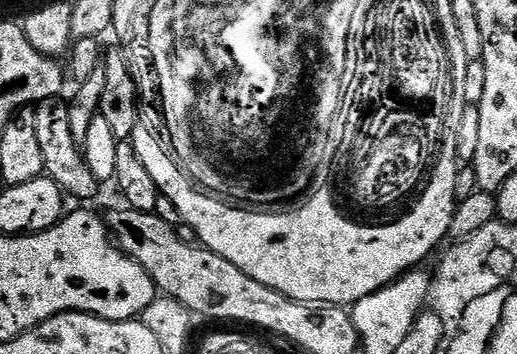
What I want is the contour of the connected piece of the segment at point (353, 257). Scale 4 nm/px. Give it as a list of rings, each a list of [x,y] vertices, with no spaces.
[[[141,122],[134,126],[134,134],[132,135],[131,143],[134,146],[134,154],[138,154],[138,158],[142,161],[142,167],[150,173],[150,178],[154,178],[154,186],[158,186],[161,196],[170,198],[170,202],[174,202],[174,206],[178,209],[178,214],[182,214],[184,224],[187,227],[192,227],[192,232],[197,241],[203,247],[208,248],[214,254],[218,254],[222,258],[226,258],[226,262],[234,262],[234,266],[238,266],[238,270],[242,270],[242,274],[250,274],[250,278],[254,278],[254,282],[262,282],[262,286],[270,286],[270,290],[278,290],[286,298],[297,300],[298,302],[306,302],[307,304],[334,304],[337,306],[351,306],[357,304],[362,298],[366,298],[370,294],[374,294],[378,290],[382,290],[388,284],[393,284],[395,280],[400,279],[406,272],[413,271],[440,243],[444,240],[444,235],[447,237],[452,230],[452,219],[458,207],[456,199],[456,174],[458,171],[458,157],[453,148],[448,148],[448,153],[445,153],[444,163],[441,164],[440,172],[436,173],[436,181],[432,183],[432,188],[428,188],[428,196],[424,196],[424,204],[416,209],[416,215],[409,216],[408,220],[404,220],[404,224],[398,225],[397,228],[383,228],[381,232],[364,232],[363,228],[352,227],[350,224],[344,224],[338,215],[338,210],[332,209],[332,201],[325,196],[315,194],[309,195],[301,208],[296,208],[293,212],[284,212],[288,210],[249,210],[244,206],[237,206],[232,202],[225,202],[223,199],[217,198],[215,195],[209,194],[207,191],[201,190],[190,179],[187,172],[177,162],[177,159],[169,152],[169,149],[164,149],[165,141],[161,136],[151,128],[147,122]]]

